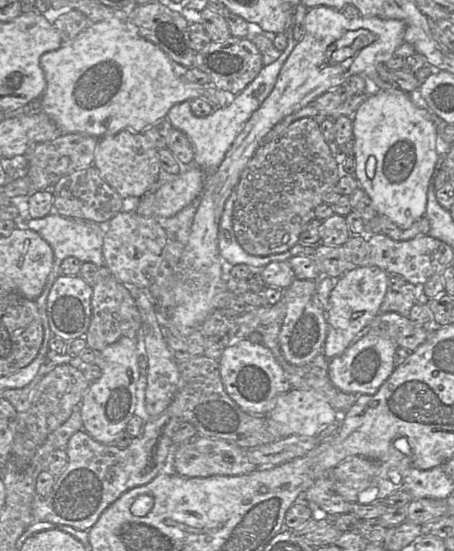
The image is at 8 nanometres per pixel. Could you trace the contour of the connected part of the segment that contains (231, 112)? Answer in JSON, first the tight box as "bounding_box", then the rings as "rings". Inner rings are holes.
{"bounding_box":[168,27,297,177],"rings":[[[293,27],[286,29],[286,35],[287,47],[279,58],[269,65],[264,65],[256,78],[225,107],[214,109],[206,117],[197,117],[191,110],[190,101],[187,100],[174,105],[169,110],[168,120],[174,129],[183,132],[190,140],[194,150],[193,164],[198,166],[207,177],[220,166],[244,124],[272,92],[284,63],[297,44],[293,36]]]}

